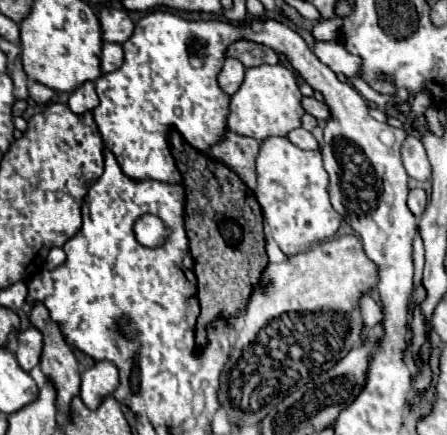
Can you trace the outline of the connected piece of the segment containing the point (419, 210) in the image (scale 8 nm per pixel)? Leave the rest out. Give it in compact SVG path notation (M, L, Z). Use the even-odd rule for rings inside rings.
M413 188L413 190L409 190L407 208L413 212L415 218L419 218L419 216L423 214L425 206L427 206L427 194L425 194L425 190L421 190L421 188Z

